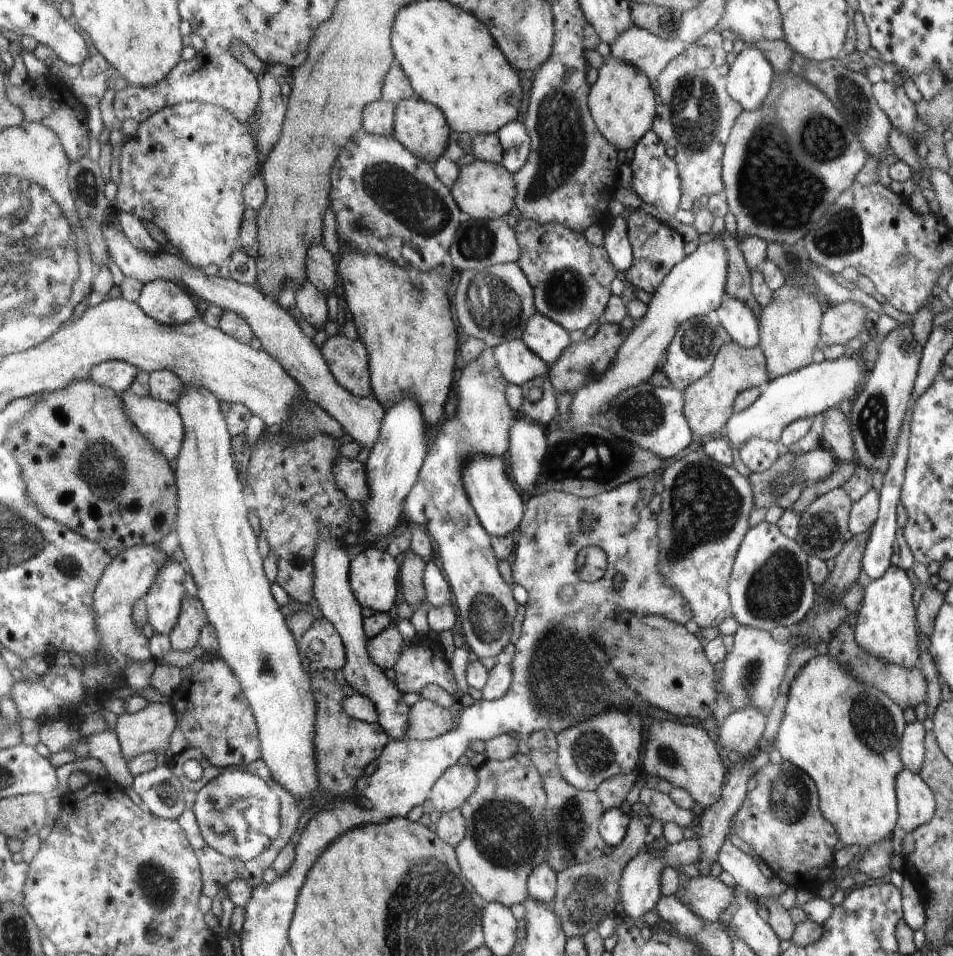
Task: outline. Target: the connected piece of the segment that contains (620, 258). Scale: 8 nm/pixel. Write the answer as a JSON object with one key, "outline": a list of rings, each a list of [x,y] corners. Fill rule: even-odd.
{"outline":[[[618,215],[609,236],[604,238],[604,249],[609,255],[612,267],[624,274],[634,263],[633,253],[627,238],[627,220]]]}

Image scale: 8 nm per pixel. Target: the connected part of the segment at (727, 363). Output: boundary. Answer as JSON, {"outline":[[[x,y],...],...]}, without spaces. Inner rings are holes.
{"outline":[[[733,341],[719,350],[715,363],[704,377],[686,385],[683,394],[683,416],[692,432],[693,446],[702,445],[708,438],[722,435],[726,422],[731,418],[732,402],[738,395],[753,387],[762,388],[771,380],[767,372],[767,360],[760,346],[748,349]]]}

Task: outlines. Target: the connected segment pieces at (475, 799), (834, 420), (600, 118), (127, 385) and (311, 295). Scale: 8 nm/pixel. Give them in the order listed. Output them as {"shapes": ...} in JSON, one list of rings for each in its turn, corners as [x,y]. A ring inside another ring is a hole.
{"shapes":[[[[520,753],[504,761],[487,759],[476,770],[476,789],[459,809],[466,820],[466,837],[456,846],[462,874],[487,903],[495,901],[503,906],[522,905],[529,898],[527,882],[534,871],[546,863],[549,846],[544,817],[547,795],[542,780],[531,759]]],[[[839,407],[830,408],[822,414],[824,420],[824,442],[840,463],[853,462],[854,450],[850,437],[848,416]]],[[[612,56],[606,59],[604,66],[599,69],[598,80],[592,86],[587,104],[595,126],[611,146],[626,151],[636,147],[644,134],[649,133],[650,124],[655,122],[654,114],[658,112],[654,112],[655,94],[652,94],[648,80],[638,68]]],[[[109,361],[100,364],[92,374],[92,379],[118,393],[128,393],[135,386],[141,369],[127,361]]],[[[305,281],[295,292],[296,313],[304,316],[312,327],[322,327],[327,321],[328,296],[316,289],[309,281]]]]}

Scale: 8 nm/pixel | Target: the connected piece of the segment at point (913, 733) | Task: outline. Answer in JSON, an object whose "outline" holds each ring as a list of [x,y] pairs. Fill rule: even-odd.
{"outline":[[[916,720],[914,723],[906,726],[904,739],[900,751],[904,767],[912,773],[919,774],[925,762],[925,729],[928,723],[920,723]]]}

